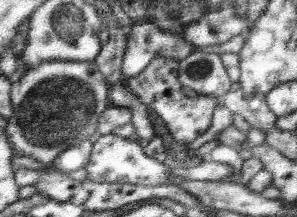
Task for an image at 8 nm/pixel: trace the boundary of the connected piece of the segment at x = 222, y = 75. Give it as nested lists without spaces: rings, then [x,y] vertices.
[[[196,50],[179,63],[179,79],[200,96],[222,97],[230,90],[229,74],[218,53]]]

